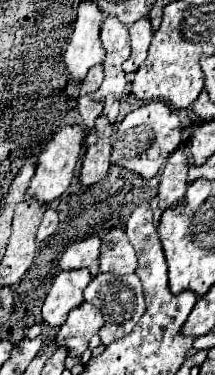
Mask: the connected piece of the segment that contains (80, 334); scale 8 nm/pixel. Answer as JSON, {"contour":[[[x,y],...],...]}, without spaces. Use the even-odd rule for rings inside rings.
{"contour":[[[84,302],[78,308],[70,310],[66,322],[58,328],[56,344],[66,346],[70,356],[82,356],[82,352],[88,348],[90,336],[96,334],[102,328],[102,324],[105,324],[105,320],[101,310]],[[84,312],[88,312],[88,314],[84,314]]]}

